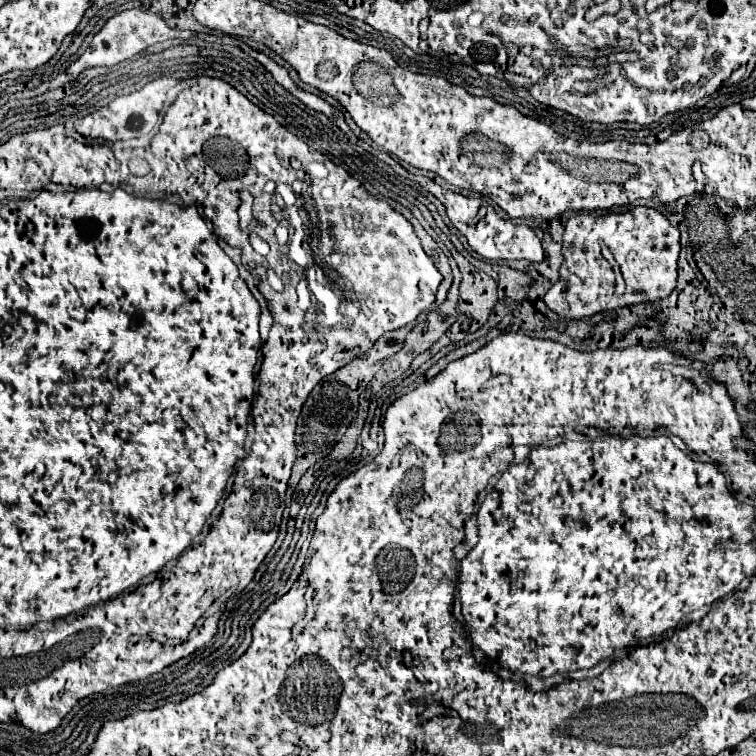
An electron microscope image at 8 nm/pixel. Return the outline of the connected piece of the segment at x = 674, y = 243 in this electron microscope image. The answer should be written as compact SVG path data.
M655 208L577 214L565 222L559 280L547 290L545 304L563 318L587 318L603 310L667 298L675 290L679 230Z

